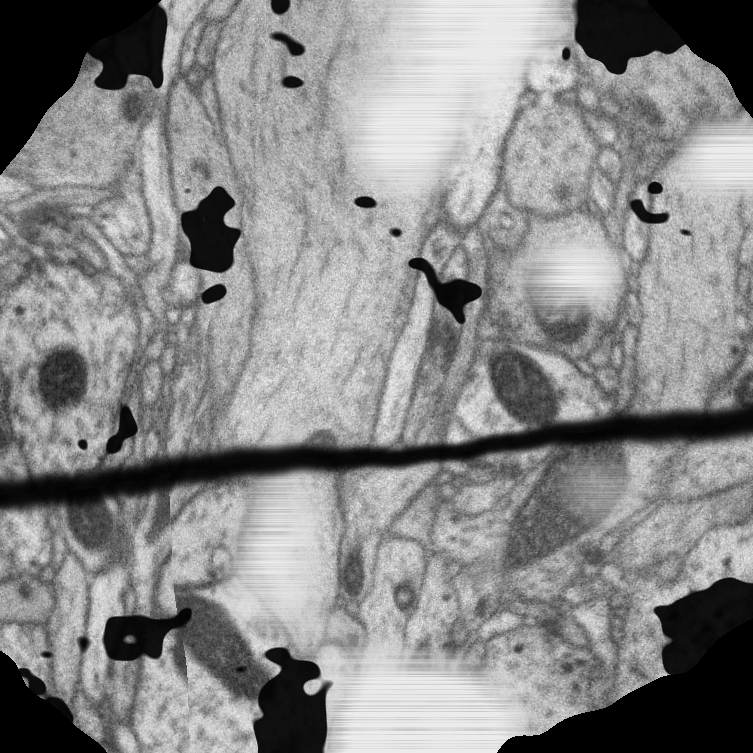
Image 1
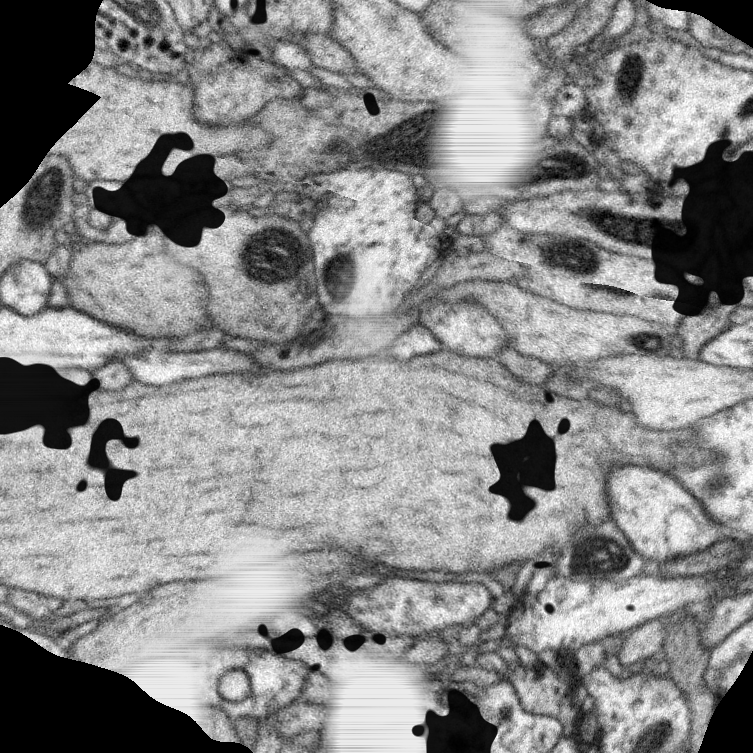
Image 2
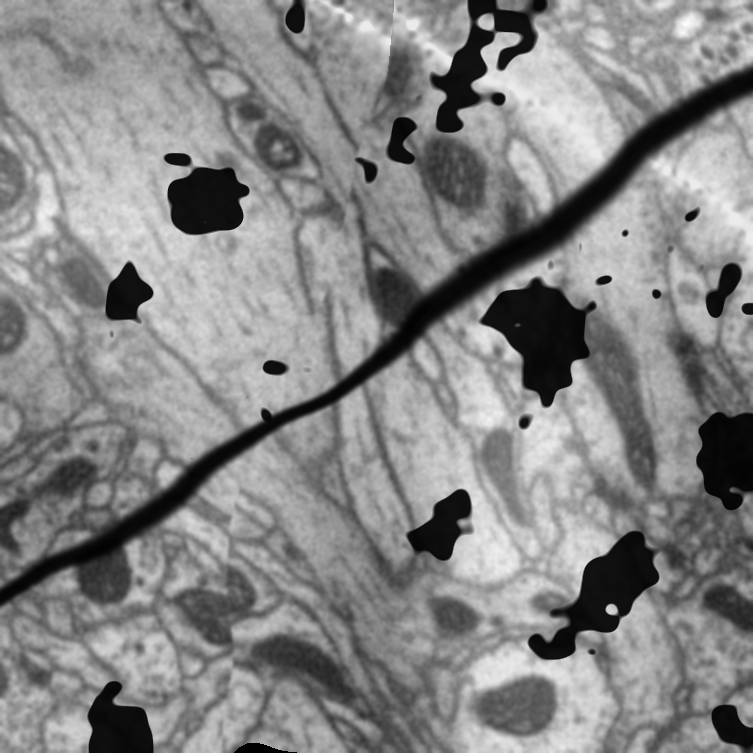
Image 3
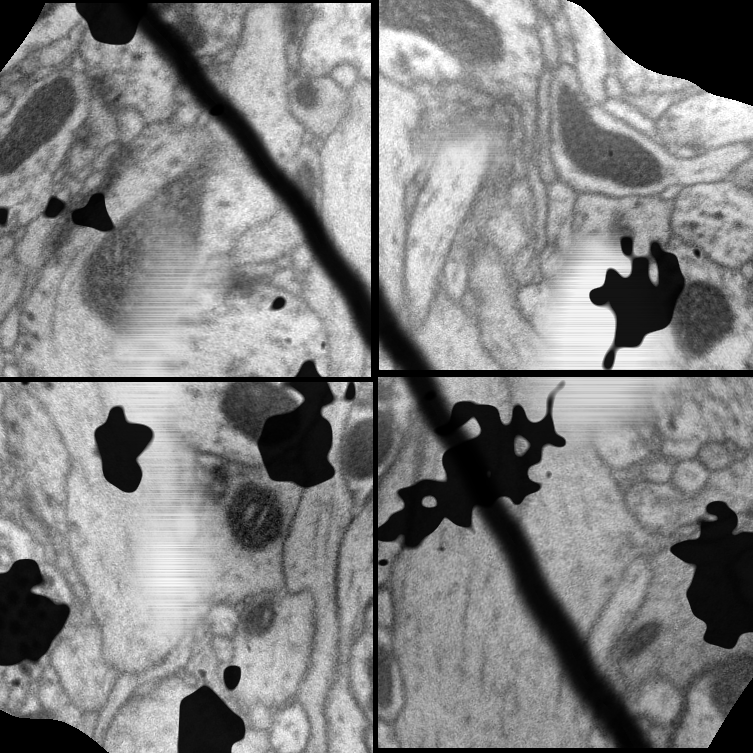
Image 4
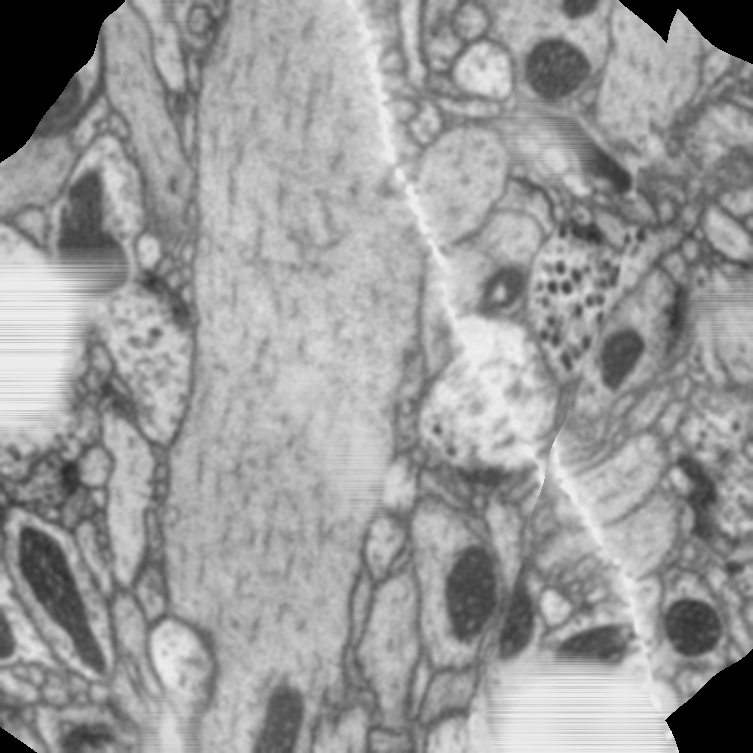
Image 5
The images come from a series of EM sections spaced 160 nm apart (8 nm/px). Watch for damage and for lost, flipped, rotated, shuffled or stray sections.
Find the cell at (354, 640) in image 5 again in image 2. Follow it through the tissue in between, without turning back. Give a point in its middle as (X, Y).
(519, 365)

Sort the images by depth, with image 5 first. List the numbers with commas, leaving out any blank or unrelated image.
5, 2, 1, 4, 3

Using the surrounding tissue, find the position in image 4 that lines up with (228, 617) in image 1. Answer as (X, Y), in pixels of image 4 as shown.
(450, 61)

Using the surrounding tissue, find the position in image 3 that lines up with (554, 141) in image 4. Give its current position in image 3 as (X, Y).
(326, 641)

